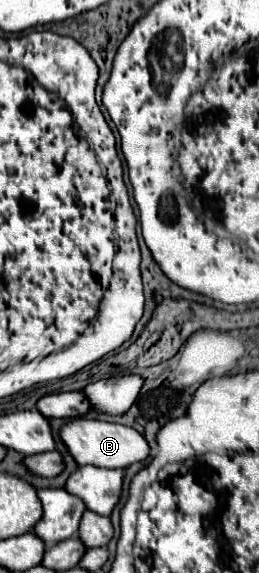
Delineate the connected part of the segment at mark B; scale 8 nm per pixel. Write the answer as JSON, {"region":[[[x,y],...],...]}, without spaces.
{"region":[[[75,418],[61,426],[61,440],[67,444],[69,454],[75,458],[79,466],[99,466],[99,468],[125,468],[133,462],[141,462],[149,454],[149,444],[139,432],[133,428],[125,428],[121,424],[103,422],[97,418]]]}

